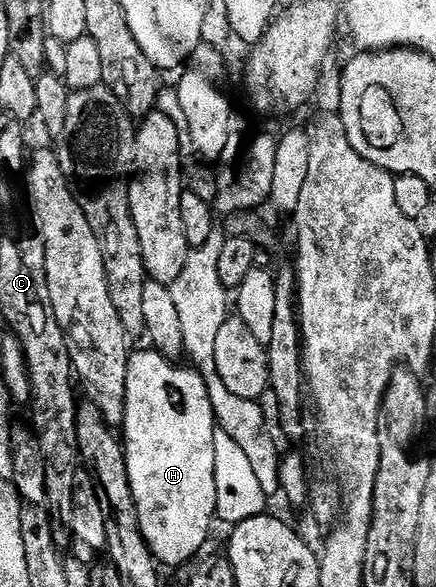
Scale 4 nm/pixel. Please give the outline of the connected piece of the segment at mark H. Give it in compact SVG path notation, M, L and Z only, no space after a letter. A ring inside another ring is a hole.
M154 350L146 351L132 351L127 358L121 443L127 459L129 486L133 490L137 518L141 522L141 534L156 561L175 562L189 557L196 550L207 530L207 519L213 516L213 438L217 431L217 421L205 382L194 367L178 368L174 359Z

